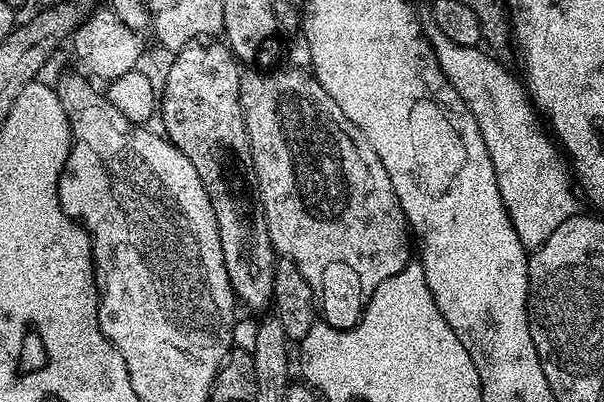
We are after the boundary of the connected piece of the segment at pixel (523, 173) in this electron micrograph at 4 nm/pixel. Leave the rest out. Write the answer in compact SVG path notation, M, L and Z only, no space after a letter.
M421 21L420 28L422 29L424 36L428 39L428 43L432 48L432 53L435 55L435 58L438 59L438 65L442 69L442 73L446 75L446 79L450 80L451 85L456 91L458 91L459 97L467 103L468 110L471 111L475 116L475 122L478 123L480 132L482 133L483 142L486 144L487 150L490 152L490 159L492 166L494 167L495 179L498 182L498 191L502 196L503 205L506 207L508 213L511 215L511 219L515 224L516 230L519 231L521 235L521 241L523 242L525 248L533 249L540 246L550 237L551 232L559 226L559 224L564 223L566 219L570 219L579 214L580 205L578 199L574 193L574 179L569 167L569 164L565 161L559 146L555 143L555 140L551 137L551 134L547 131L545 124L543 123L541 114L536 106L531 101L531 97L528 94L527 86L519 79L519 76L516 76L508 71L498 60L494 59L492 56L488 55L486 52L482 51L483 48L479 46L470 46L454 43L452 39L441 27L437 25L437 21Z

